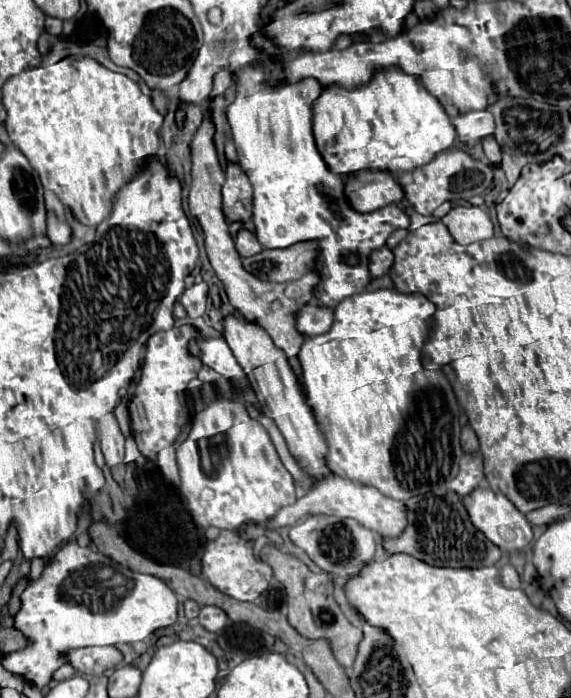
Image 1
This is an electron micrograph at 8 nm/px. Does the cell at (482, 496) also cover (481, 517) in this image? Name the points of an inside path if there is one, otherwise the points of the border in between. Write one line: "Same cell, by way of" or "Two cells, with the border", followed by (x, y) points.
Same cell, by way of (482, 507)

